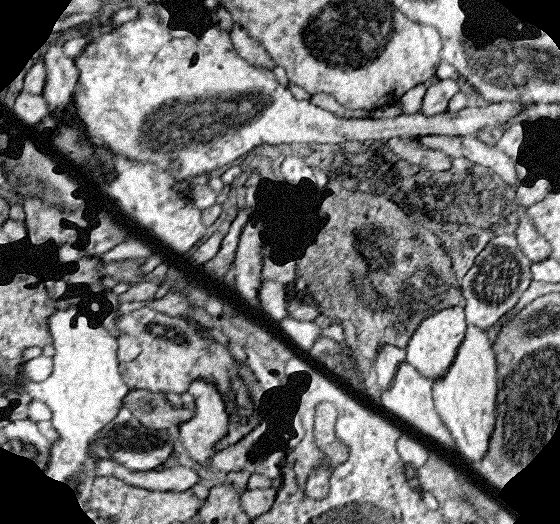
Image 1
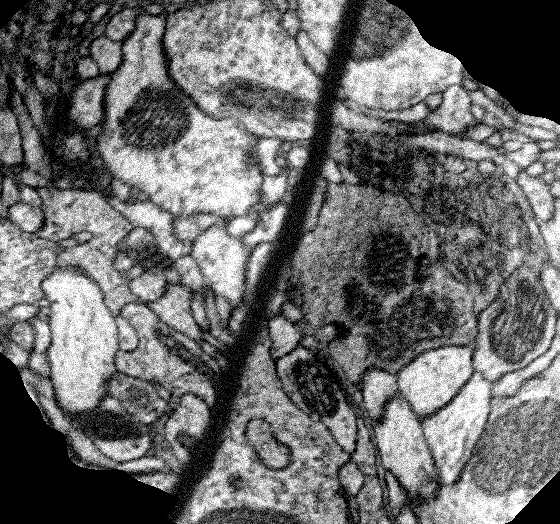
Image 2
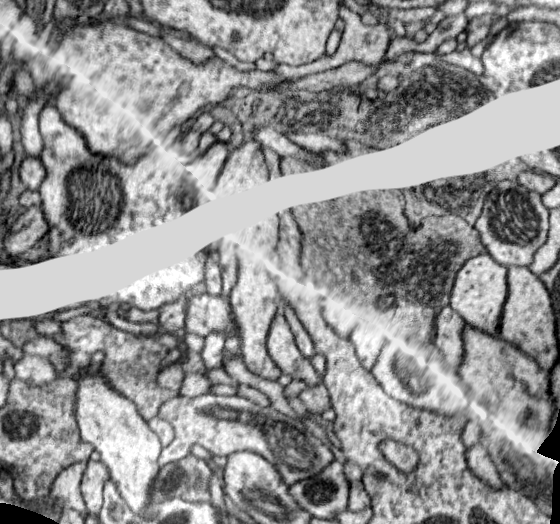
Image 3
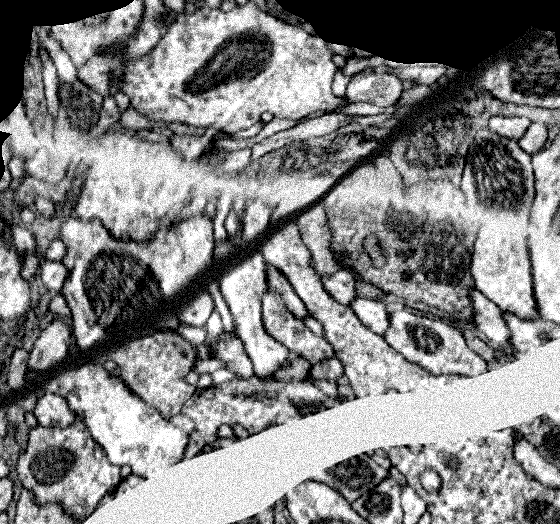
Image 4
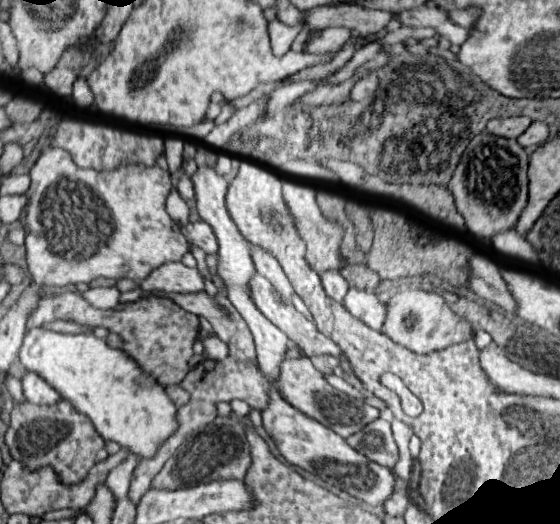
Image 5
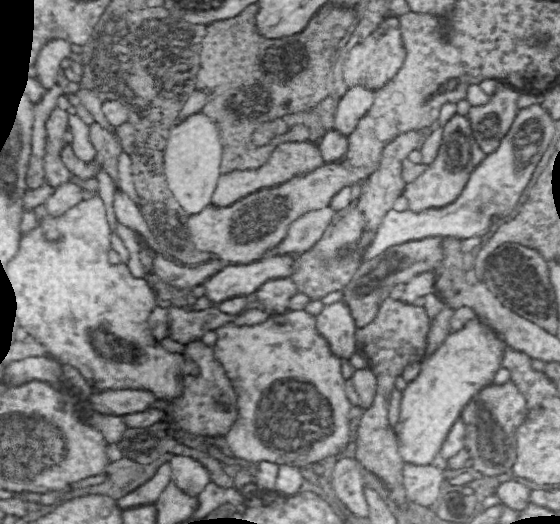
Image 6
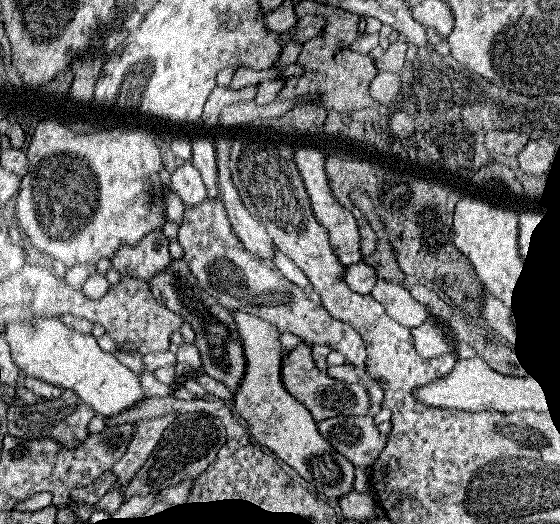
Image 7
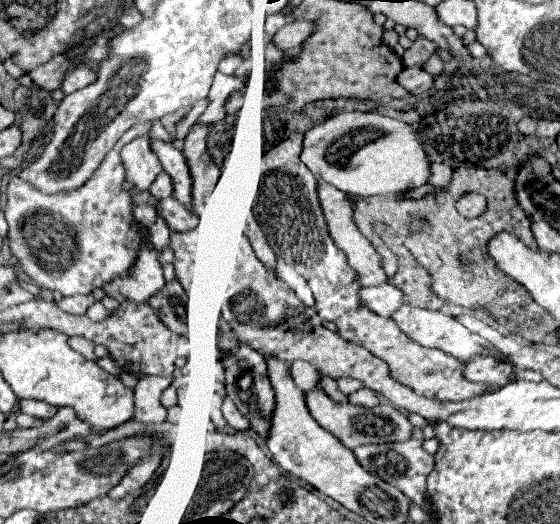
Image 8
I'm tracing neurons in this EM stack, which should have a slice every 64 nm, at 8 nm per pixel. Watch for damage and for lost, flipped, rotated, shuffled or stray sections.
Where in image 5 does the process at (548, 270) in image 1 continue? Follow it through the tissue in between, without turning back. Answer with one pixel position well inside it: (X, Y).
(538, 134)

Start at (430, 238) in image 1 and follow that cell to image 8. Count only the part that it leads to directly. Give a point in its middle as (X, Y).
(449, 246)

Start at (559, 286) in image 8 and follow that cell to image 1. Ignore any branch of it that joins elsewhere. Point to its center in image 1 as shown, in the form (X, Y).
(436, 343)

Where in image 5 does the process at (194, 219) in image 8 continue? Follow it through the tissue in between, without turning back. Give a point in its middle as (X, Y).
(199, 234)

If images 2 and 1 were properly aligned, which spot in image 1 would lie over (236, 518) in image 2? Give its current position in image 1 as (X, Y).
(321, 522)

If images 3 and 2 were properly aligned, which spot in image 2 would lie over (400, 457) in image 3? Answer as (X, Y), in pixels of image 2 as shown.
(273, 447)

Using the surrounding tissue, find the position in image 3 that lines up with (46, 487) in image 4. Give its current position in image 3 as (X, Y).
(13, 438)

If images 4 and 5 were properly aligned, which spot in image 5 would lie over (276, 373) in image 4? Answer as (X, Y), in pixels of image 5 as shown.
(277, 354)

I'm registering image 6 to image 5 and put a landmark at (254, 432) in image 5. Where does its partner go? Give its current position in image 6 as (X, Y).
(492, 239)

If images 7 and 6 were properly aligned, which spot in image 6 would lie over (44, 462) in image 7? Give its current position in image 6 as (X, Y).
(532, 432)

